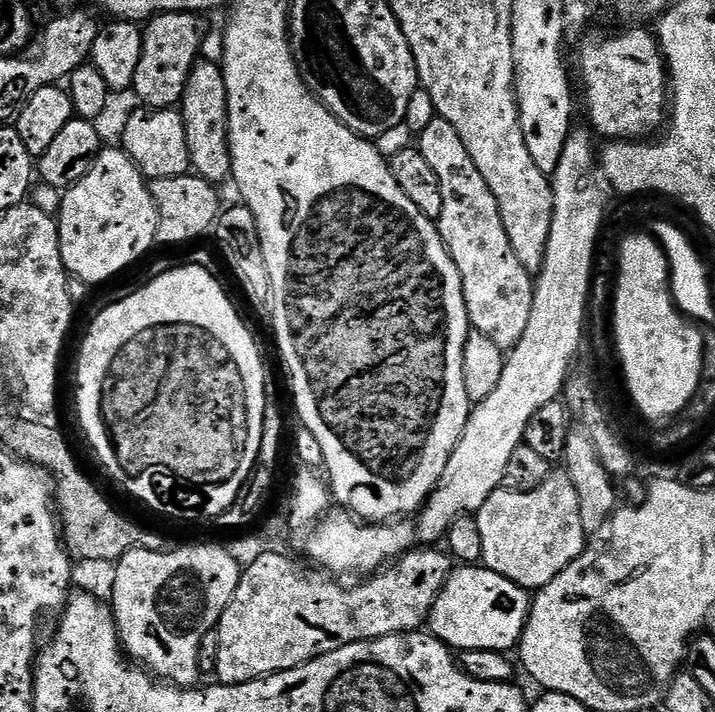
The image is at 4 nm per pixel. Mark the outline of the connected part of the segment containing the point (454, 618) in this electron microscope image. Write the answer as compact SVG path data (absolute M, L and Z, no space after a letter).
M460 566L450 573L447 582L442 586L438 598L432 607L430 632L443 644L453 650L490 650L507 653L508 648L515 649L524 633L528 621L530 592L527 588L519 588L510 578L502 578L502 574L494 574L494 570L483 566Z

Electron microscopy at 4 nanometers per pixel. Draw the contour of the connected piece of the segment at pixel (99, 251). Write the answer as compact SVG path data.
M113 146L101 150L92 169L63 193L58 223L64 269L69 277L95 286L106 283L111 276L116 276L119 272L126 271L135 260L142 259L151 250L152 244L157 243L156 231L160 229L160 212L152 197L149 181L145 180L136 163L127 156L123 148Z

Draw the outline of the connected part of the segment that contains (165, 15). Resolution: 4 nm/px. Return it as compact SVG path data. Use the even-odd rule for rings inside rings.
M162 12L143 25L142 58L138 58L131 86L141 105L148 108L179 105L191 70L201 59L205 29L205 21L195 12Z

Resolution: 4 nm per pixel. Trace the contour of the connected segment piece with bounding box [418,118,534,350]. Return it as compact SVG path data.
M437 118L426 126L418 134L418 151L426 162L430 162L430 170L438 174L438 186L442 190L442 214L438 217L440 237L454 262L458 266L458 274L462 274L462 286L464 287L464 301L468 311L468 323L475 331L486 334L494 346L511 350L522 338L522 330L530 322L530 310L532 309L532 293L534 291L533 277L518 262L518 257L511 250L510 240L506 236L506 229L502 226L502 217L499 214L498 203L494 194L490 192L486 180L478 172L474 159L466 150L466 145L458 136L458 131L450 122Z

